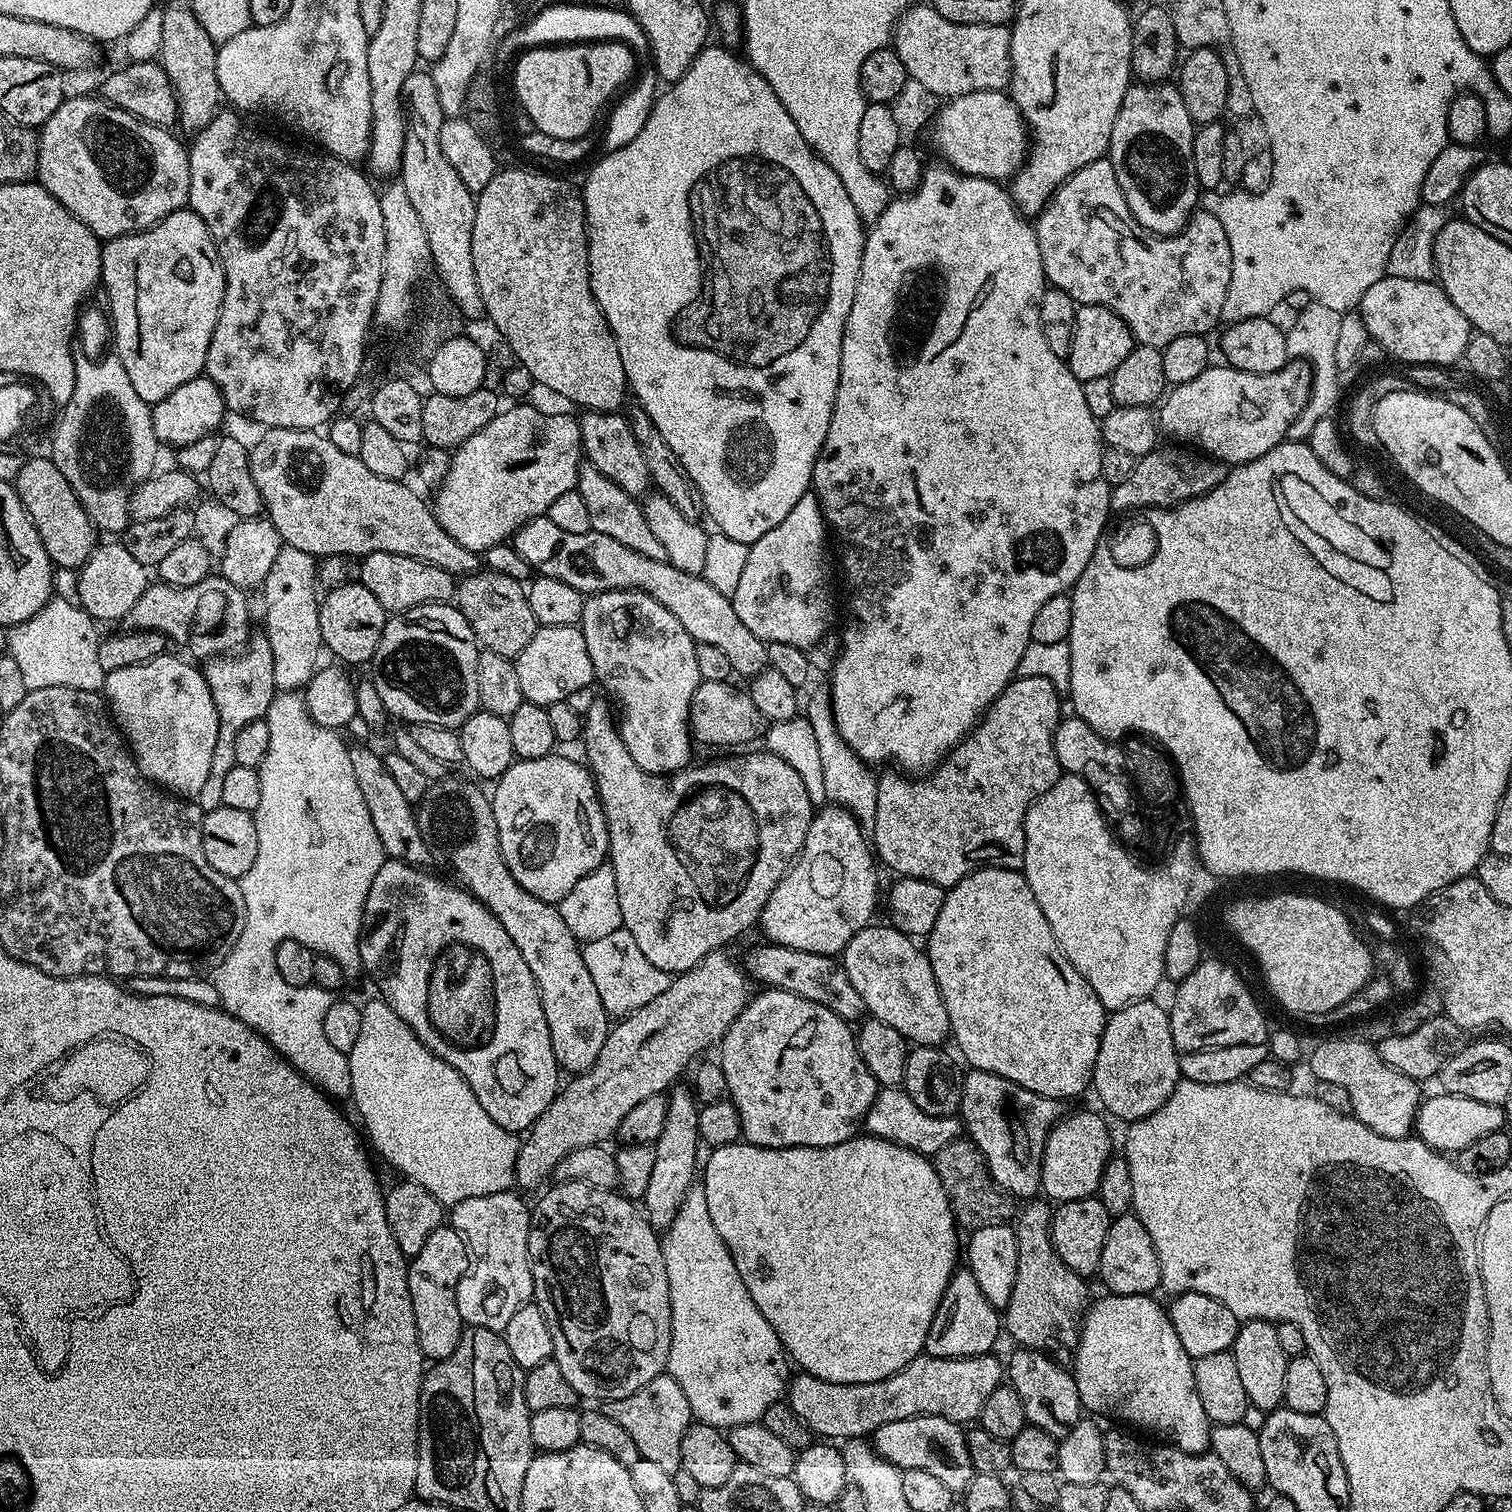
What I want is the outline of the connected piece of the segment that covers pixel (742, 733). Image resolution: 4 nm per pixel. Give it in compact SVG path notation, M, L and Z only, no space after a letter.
M701 680L694 690L688 710L688 731L697 745L713 744L716 748L732 750L735 744L759 741L766 731L766 721L762 710L754 706L751 696L743 687L735 688L735 683L723 680L710 682Z

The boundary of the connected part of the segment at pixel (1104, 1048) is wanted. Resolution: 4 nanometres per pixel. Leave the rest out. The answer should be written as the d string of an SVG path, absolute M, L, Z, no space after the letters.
M1149 998L1117 1008L1104 1021L1091 1087L1094 1092L1096 1088L1097 1098L1104 1103L1103 1111L1123 1122L1141 1120L1154 1114L1182 1079L1178 1054L1174 1050L1172 1017L1165 1005L1163 1008L1154 1001Z

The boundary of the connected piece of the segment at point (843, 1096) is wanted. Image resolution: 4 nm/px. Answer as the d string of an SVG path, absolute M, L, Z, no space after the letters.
M765 987L749 999L718 1045L728 1096L737 1110L743 1139L763 1148L821 1148L857 1135L878 1085L856 1045L856 1032L834 1010L781 988Z

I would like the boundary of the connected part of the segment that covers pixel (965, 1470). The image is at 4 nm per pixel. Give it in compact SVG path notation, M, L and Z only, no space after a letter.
M915 1416L914 1418L902 1418L902 1422L886 1422L886 1426L882 1426L874 1433L874 1447L878 1455L884 1456L901 1470L905 1468L926 1470L936 1475L944 1485L950 1486L954 1494L963 1493L974 1475L965 1429L953 1420L947 1420L941 1416Z

